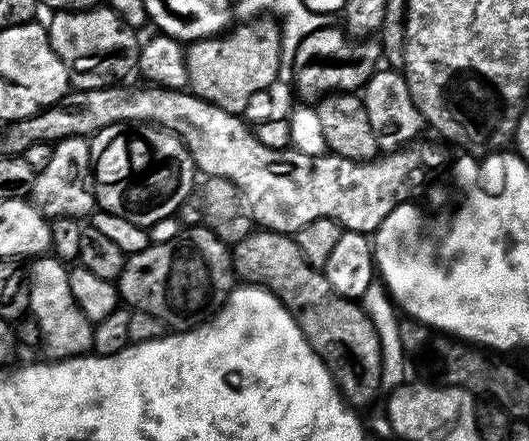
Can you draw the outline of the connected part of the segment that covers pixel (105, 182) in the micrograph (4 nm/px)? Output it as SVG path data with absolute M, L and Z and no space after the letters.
M146 122L114 124L98 129L93 140L95 199L98 207L104 213L123 216L140 228L150 230L162 220L174 217L179 212L178 208L190 198L195 188L195 163L197 160L190 147L174 131Z

